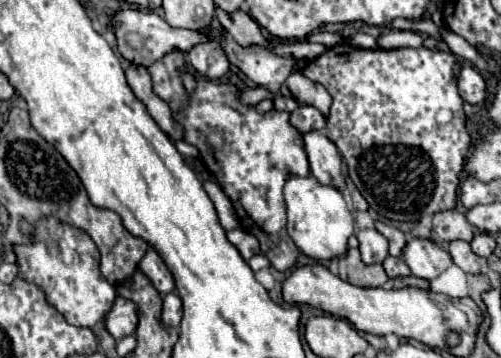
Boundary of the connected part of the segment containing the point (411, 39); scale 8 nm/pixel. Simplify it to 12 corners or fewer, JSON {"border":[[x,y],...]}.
{"border":[[391,30],[377,38],[379,48],[417,48],[421,34]]}

